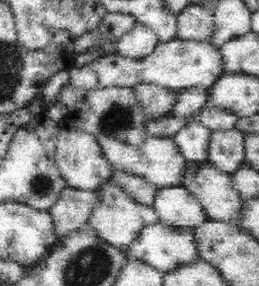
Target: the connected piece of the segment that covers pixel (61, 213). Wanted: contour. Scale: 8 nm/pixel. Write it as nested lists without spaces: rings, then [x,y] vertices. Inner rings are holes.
[[[66,185],[57,192],[54,202],[47,208],[56,242],[66,238],[72,230],[81,228],[94,201],[95,194],[91,190]]]

